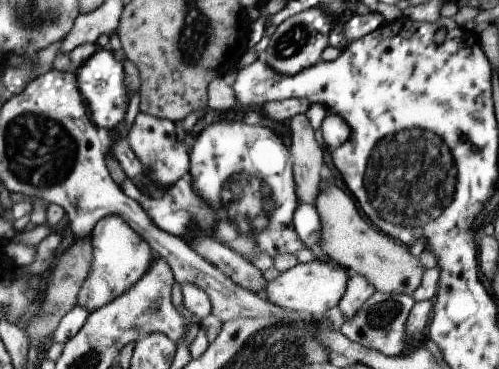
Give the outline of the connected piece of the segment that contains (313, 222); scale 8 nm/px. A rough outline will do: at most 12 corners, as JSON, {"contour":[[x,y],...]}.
{"contour":[[300,204],[293,228],[314,260],[330,260],[320,249],[315,207]]}

